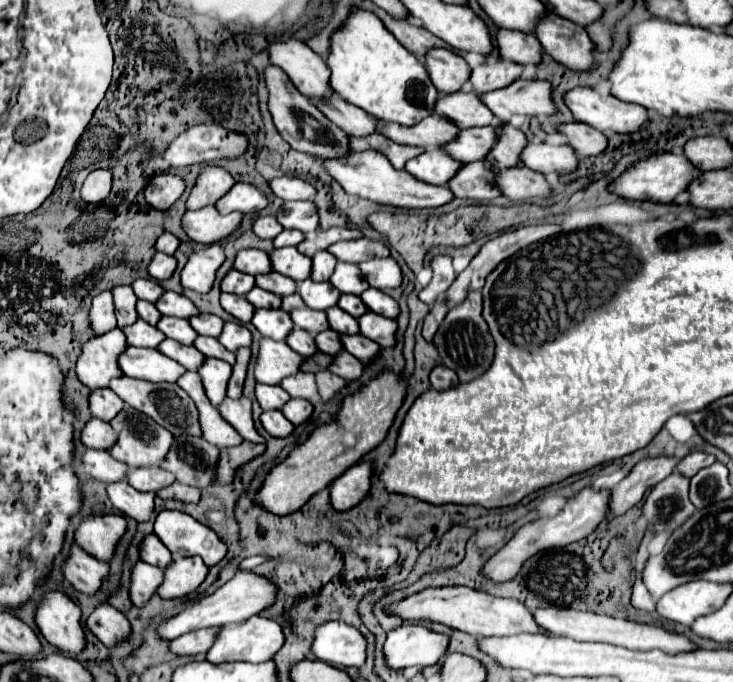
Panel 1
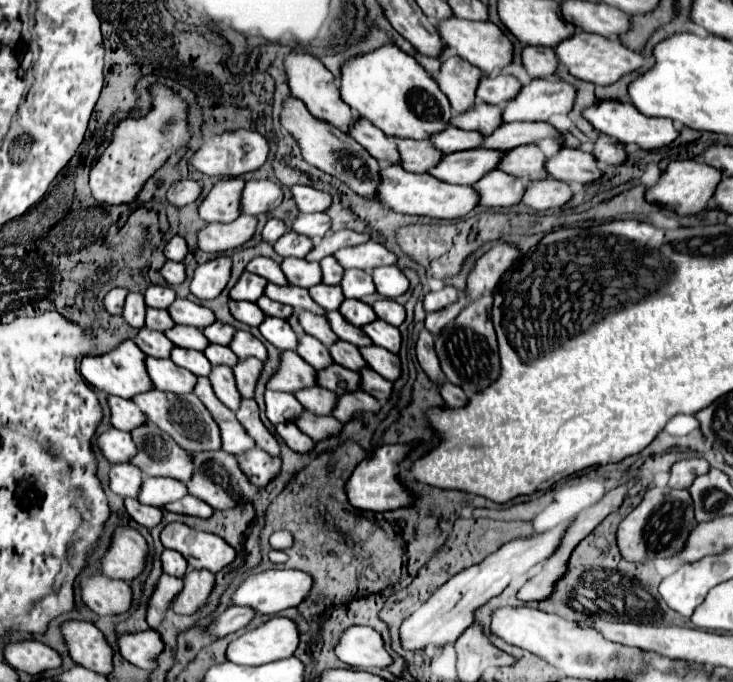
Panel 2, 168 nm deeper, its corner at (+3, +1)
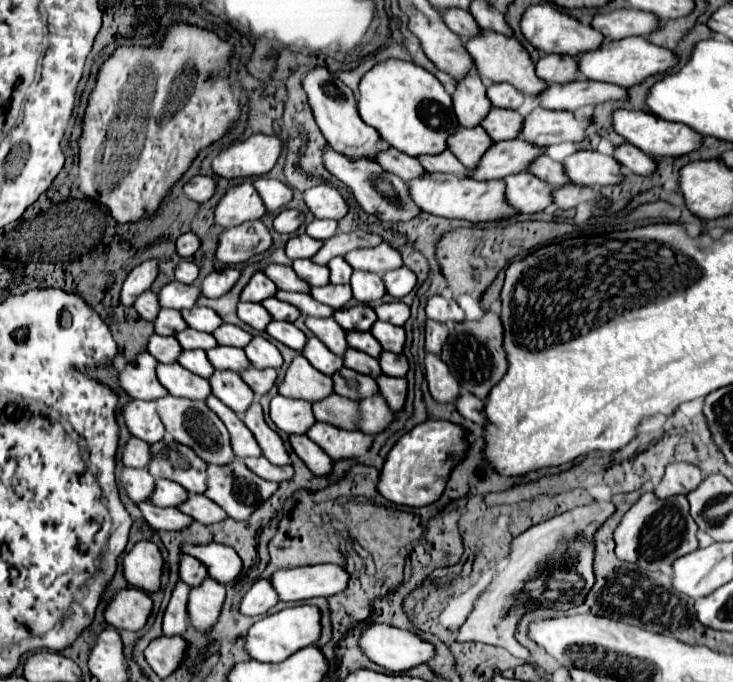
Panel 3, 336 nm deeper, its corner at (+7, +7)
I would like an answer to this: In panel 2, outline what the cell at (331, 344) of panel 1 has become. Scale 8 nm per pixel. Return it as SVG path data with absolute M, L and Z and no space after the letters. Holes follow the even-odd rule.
M336 342L334 346L330 346L330 354L336 364L340 364L348 370L354 370L354 372L360 372L362 368L368 366L366 360L362 358L360 350L356 346L350 346L348 342Z

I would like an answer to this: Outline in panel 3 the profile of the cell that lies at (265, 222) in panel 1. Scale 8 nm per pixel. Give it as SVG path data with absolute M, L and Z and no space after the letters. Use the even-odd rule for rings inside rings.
M284 210L274 218L274 230L290 234L290 232L296 232L302 222L304 222L304 216L298 210Z

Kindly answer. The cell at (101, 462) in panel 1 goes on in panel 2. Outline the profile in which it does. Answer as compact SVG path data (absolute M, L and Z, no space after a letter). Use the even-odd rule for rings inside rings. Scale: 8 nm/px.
M112 464L110 468L110 488L122 498L138 498L140 486L144 482L142 470L134 464Z

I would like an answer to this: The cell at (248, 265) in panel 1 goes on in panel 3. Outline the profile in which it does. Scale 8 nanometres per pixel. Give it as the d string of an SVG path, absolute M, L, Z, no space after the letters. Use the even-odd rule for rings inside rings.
M266 264L262 270L280 290L290 290L290 292L310 292L308 284L302 284L302 280L296 276L296 272L290 266L282 264Z

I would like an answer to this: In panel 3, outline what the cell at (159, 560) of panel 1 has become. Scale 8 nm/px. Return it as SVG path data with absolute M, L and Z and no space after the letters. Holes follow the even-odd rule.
M182 554L182 556L180 556L178 574L180 574L180 578L182 578L188 586L198 586L198 584L208 576L206 566L204 566L202 562L194 560L194 558L188 556L188 554Z

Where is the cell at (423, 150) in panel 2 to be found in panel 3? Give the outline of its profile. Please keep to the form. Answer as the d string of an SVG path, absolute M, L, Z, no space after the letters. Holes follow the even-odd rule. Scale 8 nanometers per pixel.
M446 150L440 152L440 156L418 156L418 162L424 166L426 172L448 172L448 174L456 174L456 176L466 176L466 168L458 162L458 158Z

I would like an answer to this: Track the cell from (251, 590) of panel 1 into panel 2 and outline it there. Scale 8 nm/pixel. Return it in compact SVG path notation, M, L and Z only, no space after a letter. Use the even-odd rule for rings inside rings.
M268 570L244 580L232 598L232 606L250 606L260 614L278 614L304 602L312 584L312 576L302 570Z

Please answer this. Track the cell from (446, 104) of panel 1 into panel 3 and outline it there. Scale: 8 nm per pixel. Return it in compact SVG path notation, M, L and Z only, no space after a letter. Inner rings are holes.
M492 108L486 114L486 120L482 120L482 128L490 134L494 142L498 140L512 140L520 134L522 128L522 114L518 110L502 110L502 108Z

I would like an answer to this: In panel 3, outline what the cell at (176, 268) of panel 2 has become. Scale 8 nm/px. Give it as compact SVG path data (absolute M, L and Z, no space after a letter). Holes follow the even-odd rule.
M182 260L176 266L176 280L184 282L184 284L192 284L198 278L198 266L190 260Z

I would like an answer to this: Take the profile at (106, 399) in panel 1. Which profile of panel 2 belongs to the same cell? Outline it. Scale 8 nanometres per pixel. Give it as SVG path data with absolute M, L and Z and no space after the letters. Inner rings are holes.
M108 396L108 404L110 404L110 412L112 412L112 426L118 430L132 432L134 428L140 428L142 424L148 422L144 412L130 400Z

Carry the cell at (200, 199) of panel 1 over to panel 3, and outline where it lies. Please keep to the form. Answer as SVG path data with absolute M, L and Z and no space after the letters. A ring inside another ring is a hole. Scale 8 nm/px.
M244 180L242 184L234 184L224 192L214 208L214 220L216 224L228 228L246 220L258 220L264 216L264 212L266 208L252 182Z

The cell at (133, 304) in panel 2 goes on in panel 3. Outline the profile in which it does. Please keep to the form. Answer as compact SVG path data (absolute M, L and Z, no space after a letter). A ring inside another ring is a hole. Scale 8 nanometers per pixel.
M150 290L142 292L132 306L134 306L134 310L136 310L144 320L154 320L156 314L158 314L158 310L160 310L160 304L158 304L156 294L150 292Z

